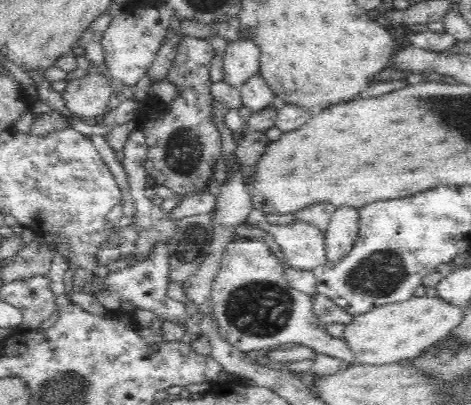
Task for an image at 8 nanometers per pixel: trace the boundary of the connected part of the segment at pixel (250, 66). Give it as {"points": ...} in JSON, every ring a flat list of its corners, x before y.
{"points":[[241,38,228,42,223,58,223,80,228,86,240,89,252,76,259,74,259,54,252,41]]}

